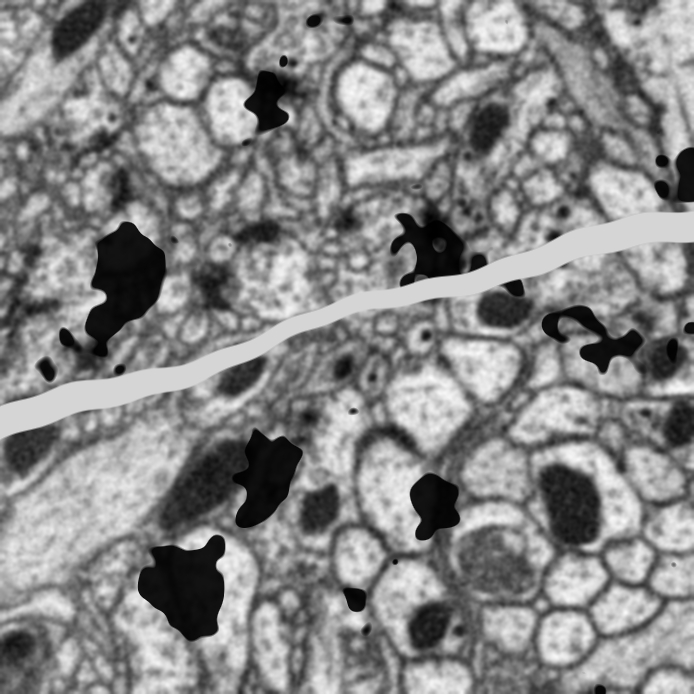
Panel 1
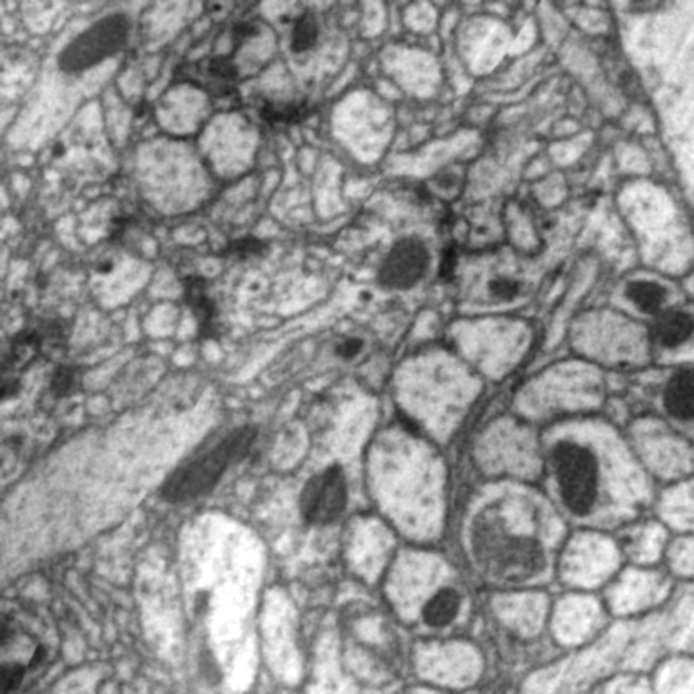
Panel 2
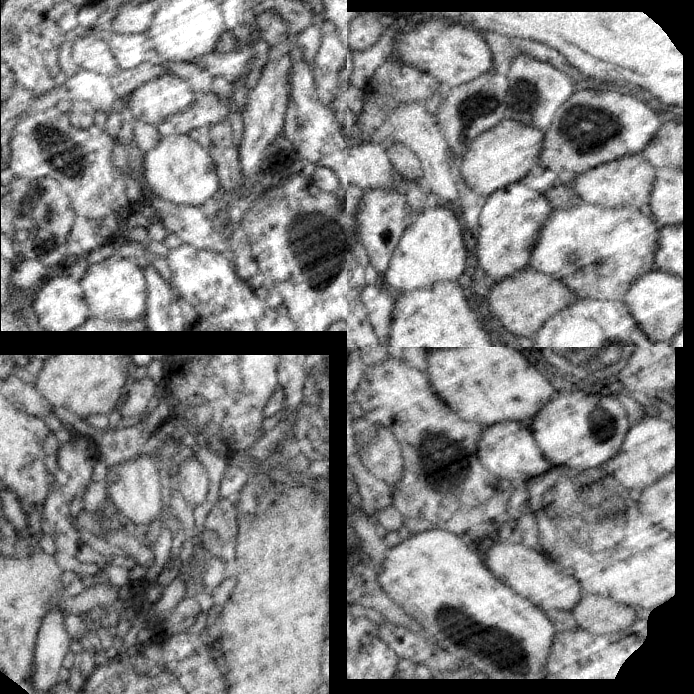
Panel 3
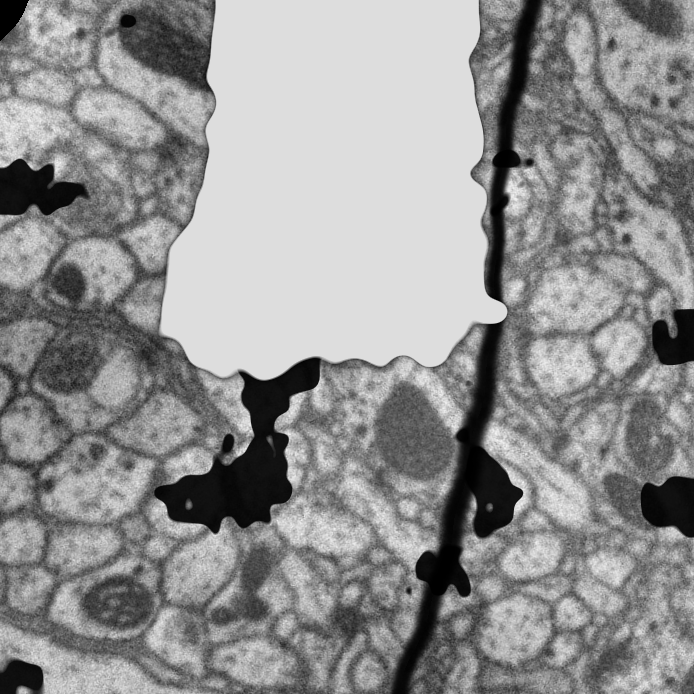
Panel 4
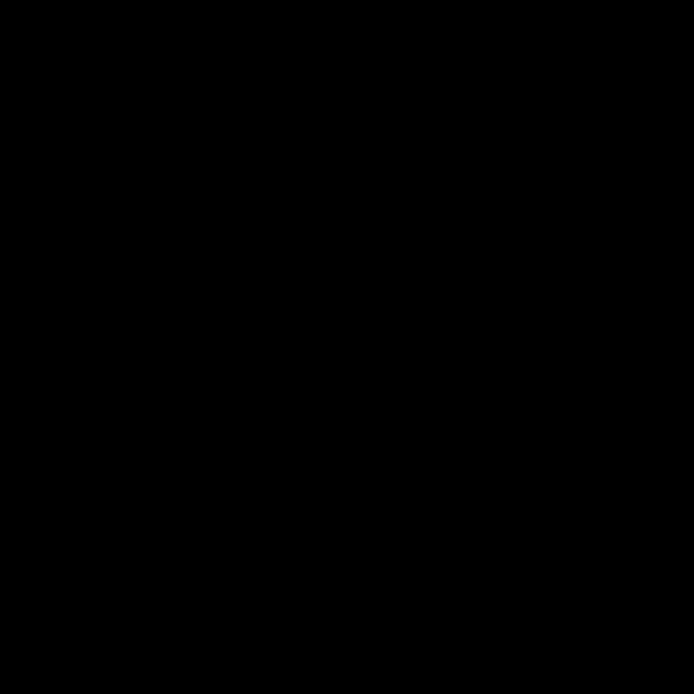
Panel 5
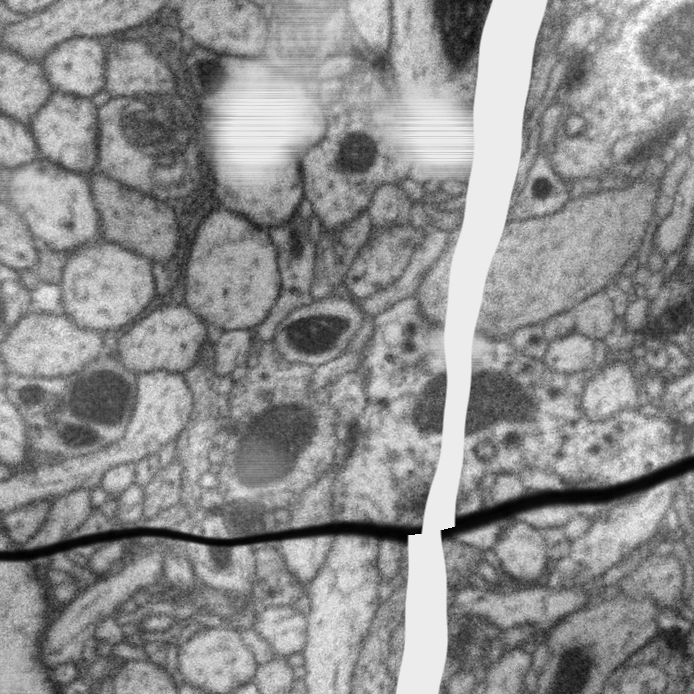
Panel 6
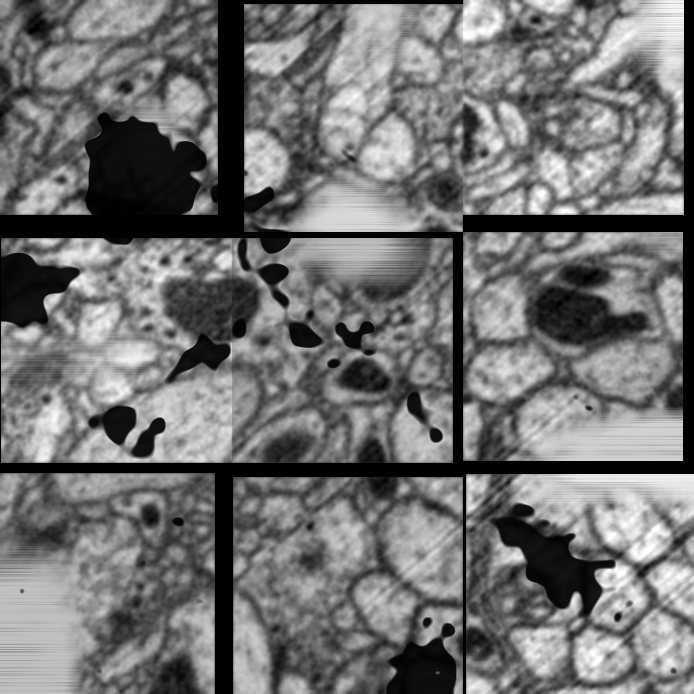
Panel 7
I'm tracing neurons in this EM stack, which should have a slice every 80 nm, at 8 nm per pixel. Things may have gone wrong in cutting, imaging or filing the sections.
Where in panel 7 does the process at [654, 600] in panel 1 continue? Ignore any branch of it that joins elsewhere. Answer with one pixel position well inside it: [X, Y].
[665, 645]

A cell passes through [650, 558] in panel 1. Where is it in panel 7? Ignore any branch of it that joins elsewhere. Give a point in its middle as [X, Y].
[676, 585]

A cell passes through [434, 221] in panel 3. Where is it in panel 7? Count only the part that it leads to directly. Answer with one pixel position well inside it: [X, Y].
[500, 373]

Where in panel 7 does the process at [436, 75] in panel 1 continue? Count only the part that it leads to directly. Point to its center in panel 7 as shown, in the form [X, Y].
[421, 62]

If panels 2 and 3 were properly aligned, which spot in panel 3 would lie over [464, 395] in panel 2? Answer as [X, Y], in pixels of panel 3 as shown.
[448, 307]

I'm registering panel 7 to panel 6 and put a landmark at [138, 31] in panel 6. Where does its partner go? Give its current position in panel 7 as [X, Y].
[534, 685]

